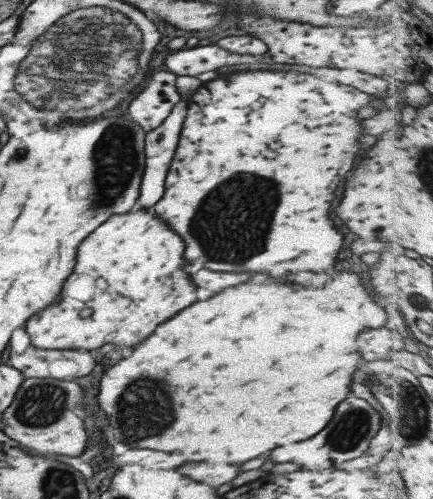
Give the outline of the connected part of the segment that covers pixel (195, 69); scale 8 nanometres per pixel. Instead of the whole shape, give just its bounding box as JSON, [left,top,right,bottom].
[165,45,265,76]

